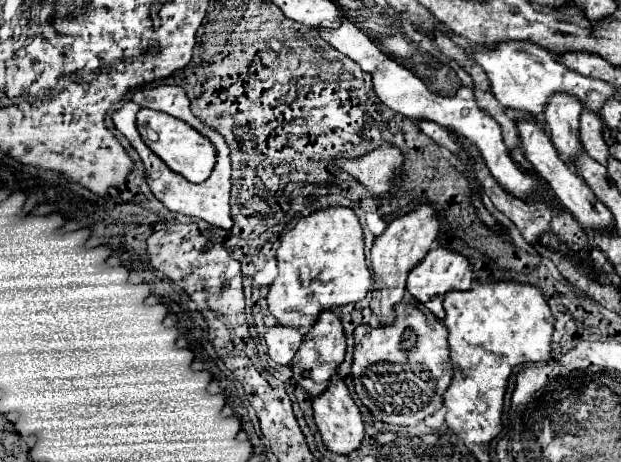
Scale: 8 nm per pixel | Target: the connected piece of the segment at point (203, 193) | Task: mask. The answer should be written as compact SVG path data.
M167 85L167 89L171 89L171 99L173 99L173 105L181 105L183 109L183 121L191 121L191 127L197 127L197 131L201 131L205 137L213 139L213 145L217 149L217 163L215 163L215 169L211 173L211 177L199 185L193 185L189 183L183 175L171 171L157 155L153 155L153 151L137 141L131 141L131 145L135 147L135 151L139 153L139 157L143 159L143 165L145 165L145 171L147 171L147 183L153 191L153 195L171 211L175 213L181 213L181 215L191 215L191 217L199 217L215 227L221 227L221 229L231 229L233 227L233 219L231 219L231 205L229 205L229 195L231 195L231 159L229 159L229 147L225 143L225 137L213 129L213 127L207 127L199 117L195 117L189 109L189 101L187 101L187 95L181 87L171 87Z

